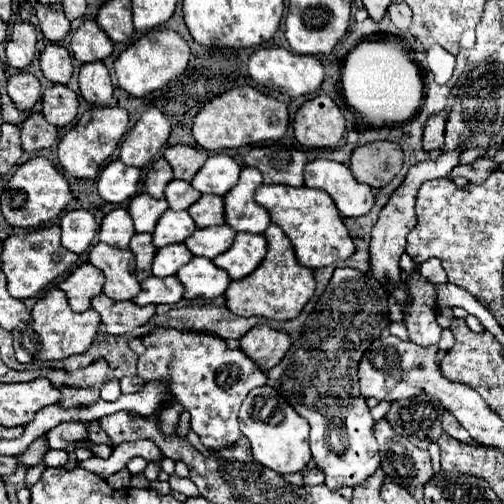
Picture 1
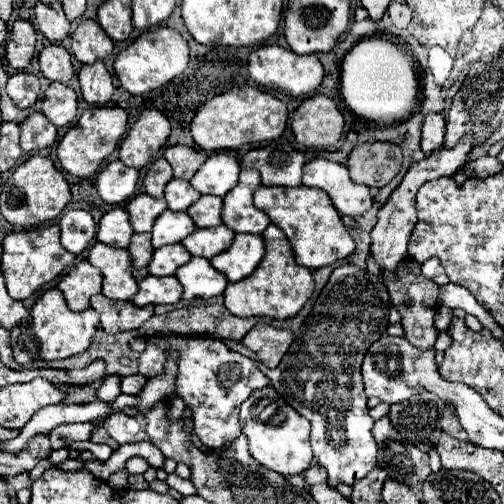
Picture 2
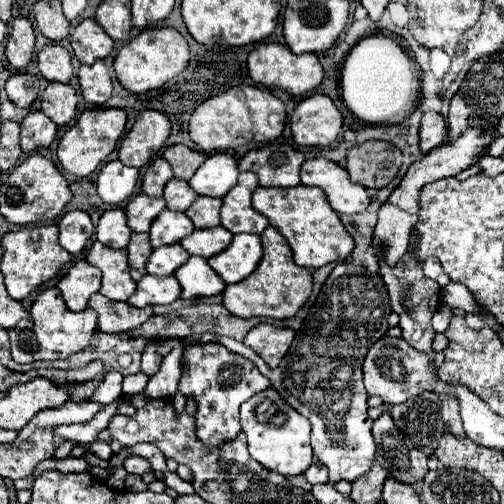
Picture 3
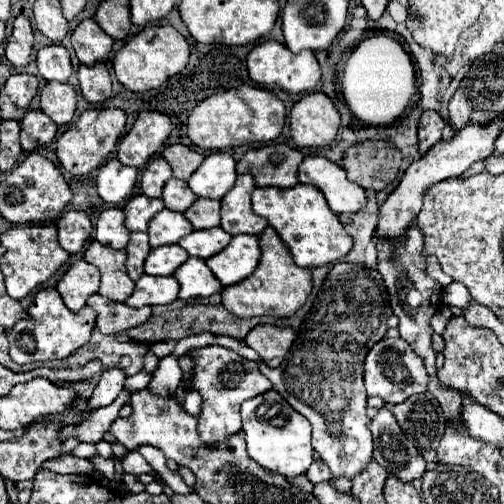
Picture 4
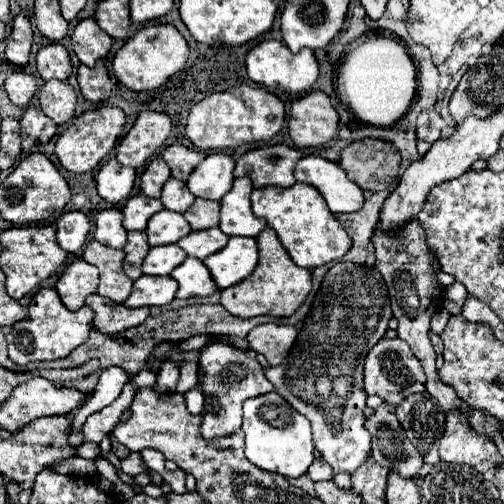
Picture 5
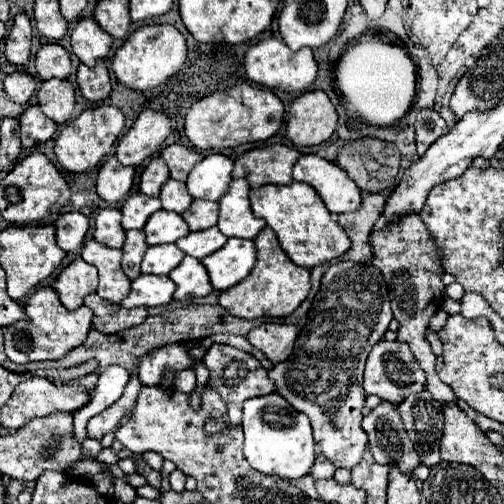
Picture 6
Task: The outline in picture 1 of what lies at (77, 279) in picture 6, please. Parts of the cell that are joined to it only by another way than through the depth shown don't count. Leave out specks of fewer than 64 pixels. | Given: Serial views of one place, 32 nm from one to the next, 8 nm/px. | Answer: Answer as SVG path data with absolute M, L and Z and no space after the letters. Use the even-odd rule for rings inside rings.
M82 262L78 268L72 270L72 274L66 280L60 282L60 288L64 290L70 308L82 312L90 308L92 296L102 292L102 284L104 274L90 262Z

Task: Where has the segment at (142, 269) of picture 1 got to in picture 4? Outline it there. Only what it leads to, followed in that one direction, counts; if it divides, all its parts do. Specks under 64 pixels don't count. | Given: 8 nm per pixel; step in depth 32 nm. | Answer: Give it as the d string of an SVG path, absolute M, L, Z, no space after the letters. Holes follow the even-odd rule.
M130 232L130 240L126 246L126 272L132 280L138 280L144 274L144 260L150 252L150 244L148 244L148 234L146 232Z

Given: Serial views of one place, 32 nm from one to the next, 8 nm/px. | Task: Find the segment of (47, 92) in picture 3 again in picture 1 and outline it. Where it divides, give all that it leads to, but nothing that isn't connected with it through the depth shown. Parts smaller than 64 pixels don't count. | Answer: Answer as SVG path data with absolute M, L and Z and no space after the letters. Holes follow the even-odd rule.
M54 84L42 94L42 114L52 126L64 128L78 114L78 96L64 84Z

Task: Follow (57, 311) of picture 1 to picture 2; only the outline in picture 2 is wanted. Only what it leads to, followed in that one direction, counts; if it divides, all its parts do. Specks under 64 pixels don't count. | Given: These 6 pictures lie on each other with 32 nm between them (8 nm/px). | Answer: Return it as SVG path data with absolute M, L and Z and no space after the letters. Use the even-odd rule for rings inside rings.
M58 288L46 290L30 310L30 324L10 330L10 344L14 360L18 364L30 364L34 360L60 360L84 352L90 346L94 332L98 330L98 316L92 308L84 312L72 312L66 306L64 294Z

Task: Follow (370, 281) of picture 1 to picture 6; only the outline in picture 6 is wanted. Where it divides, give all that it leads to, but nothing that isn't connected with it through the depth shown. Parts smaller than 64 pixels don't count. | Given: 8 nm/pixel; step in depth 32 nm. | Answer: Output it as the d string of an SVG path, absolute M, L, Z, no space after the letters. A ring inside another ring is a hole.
M336 262L328 266L328 270L322 276L320 290L314 296L312 308L308 312L308 320L302 326L292 356L276 364L268 372L268 376L276 382L276 392L284 400L288 400L296 410L304 412L310 418L316 444L322 448L326 458L334 462L336 468L352 470L360 462L364 450L368 448L368 438L360 426L364 398L366 398L366 392L362 388L362 372L372 346L382 340L390 320L392 320L390 296L382 272L372 264Z

